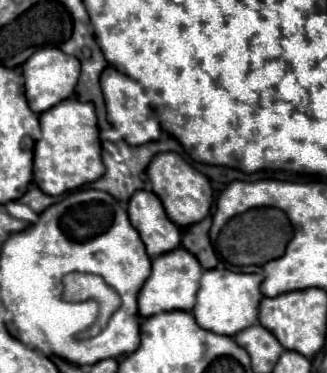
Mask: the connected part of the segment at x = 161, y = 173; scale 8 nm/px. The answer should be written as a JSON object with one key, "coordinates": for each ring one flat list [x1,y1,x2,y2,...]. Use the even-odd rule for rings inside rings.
{"coordinates":[[176,152,156,154,148,166,148,178,152,184,152,192,162,200,168,218,172,218,176,226,186,228,208,216,212,206,210,180,204,174,200,174,196,168,192,168,180,154]]}

